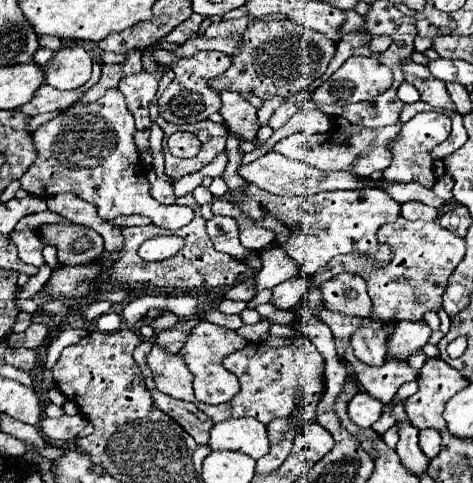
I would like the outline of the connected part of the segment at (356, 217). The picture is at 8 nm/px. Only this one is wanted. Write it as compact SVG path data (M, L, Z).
M248 182L244 190L236 190L232 196L234 194L234 206L238 206L256 226L272 230L274 242L298 262L300 275L306 278L314 276L314 272L338 254L356 252L372 256L378 266L392 259L390 248L379 244L376 234L384 224L398 220L400 204L382 190L336 190L320 192L316 196L276 196Z

